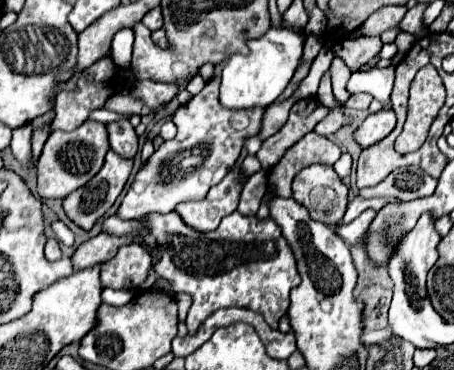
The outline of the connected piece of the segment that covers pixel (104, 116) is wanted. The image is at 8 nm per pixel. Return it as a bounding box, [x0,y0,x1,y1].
[90,109,130,125]

